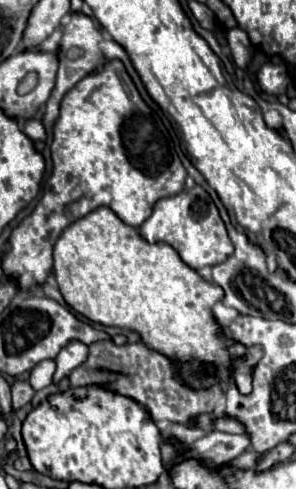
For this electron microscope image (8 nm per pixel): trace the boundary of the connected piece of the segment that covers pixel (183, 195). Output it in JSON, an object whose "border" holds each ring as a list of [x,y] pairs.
{"border":[[[194,186],[192,190],[182,190],[176,196],[160,198],[154,204],[152,216],[140,226],[140,232],[142,238],[148,240],[150,244],[166,242],[172,248],[176,248],[180,258],[194,270],[200,270],[202,266],[216,266],[234,252],[234,246],[230,244],[218,208],[214,206],[212,198],[202,186]]]}

